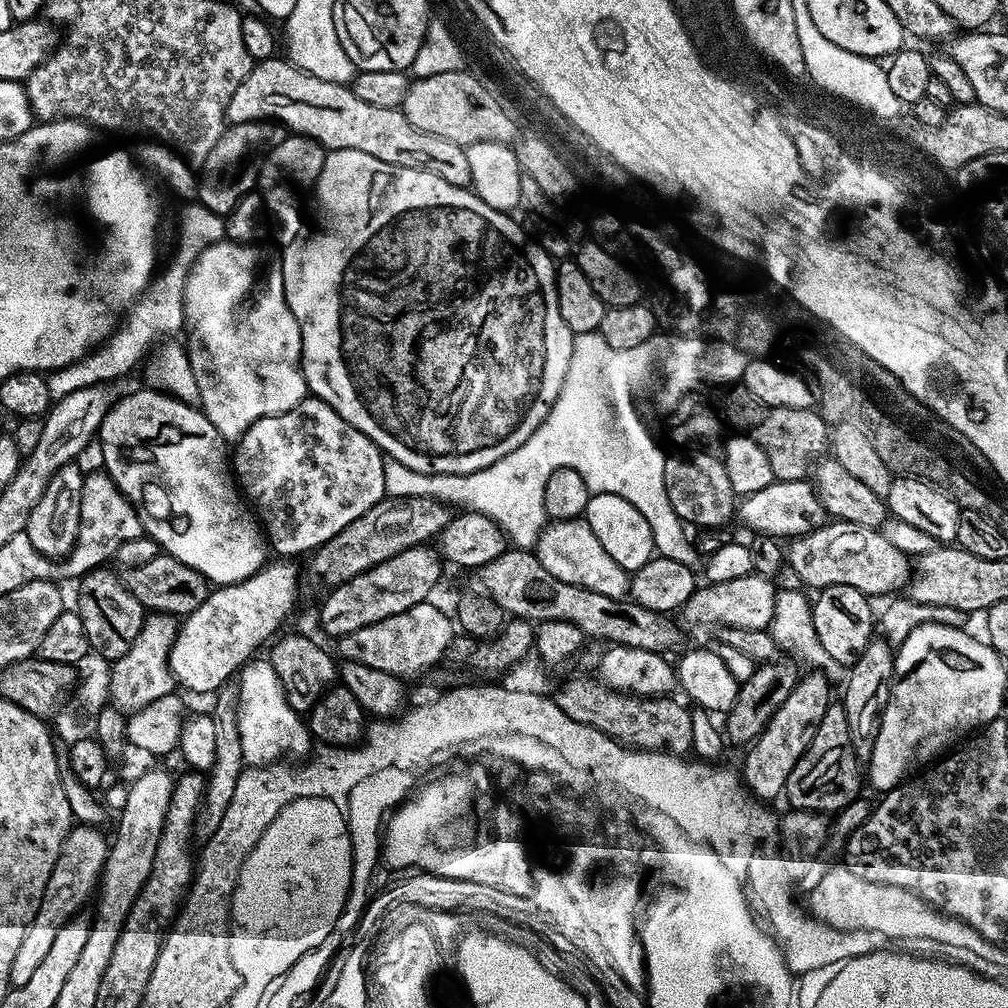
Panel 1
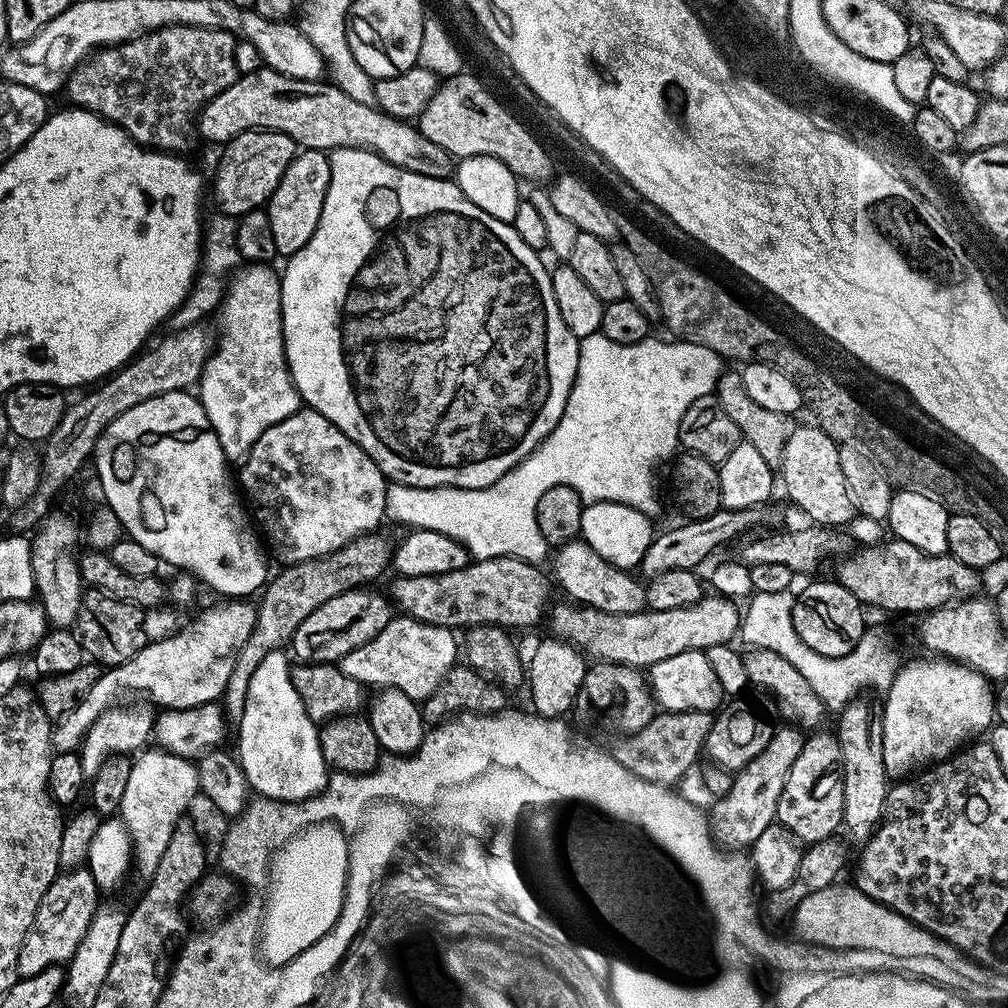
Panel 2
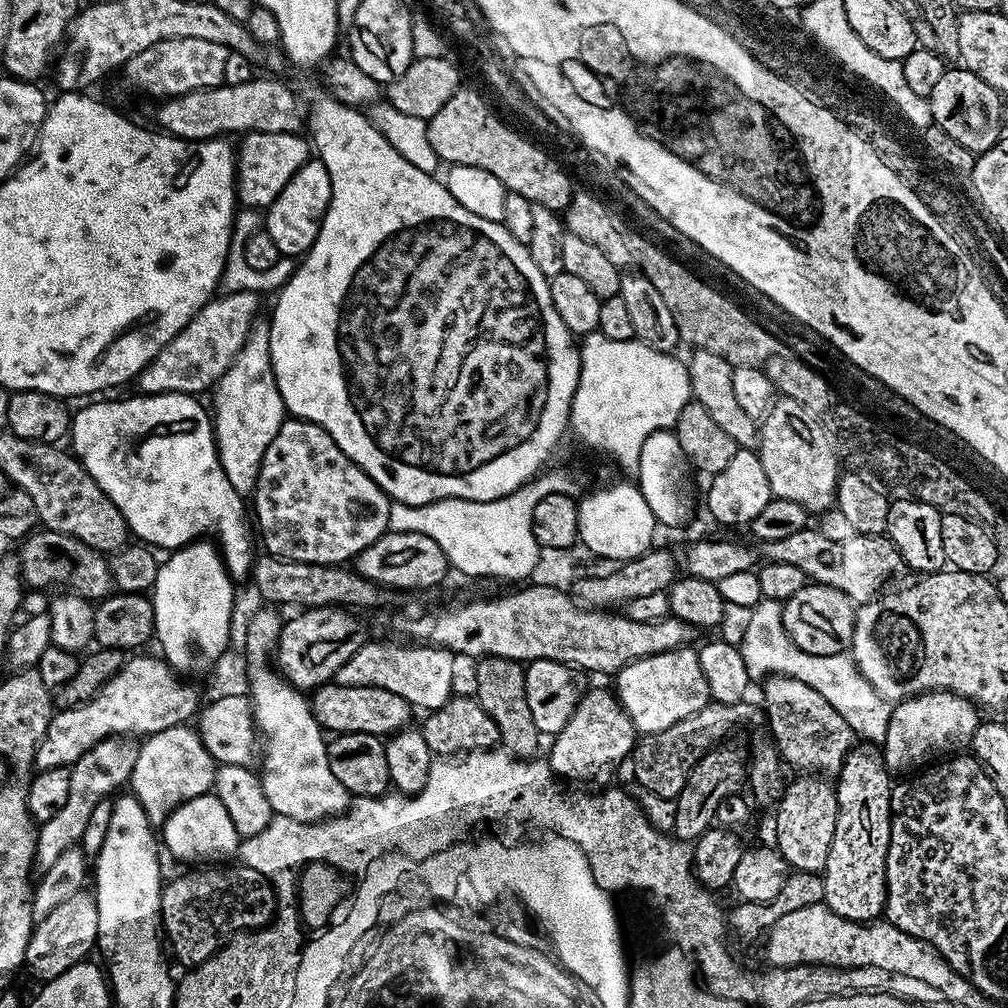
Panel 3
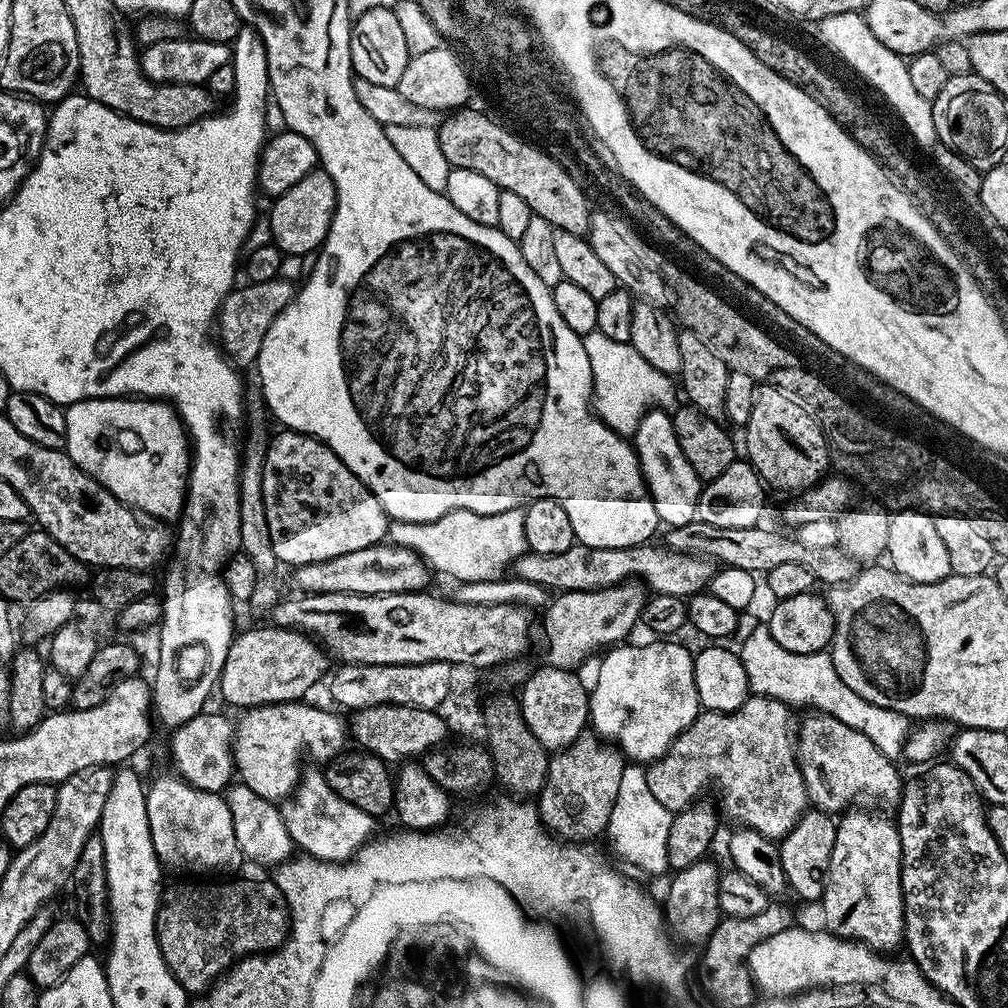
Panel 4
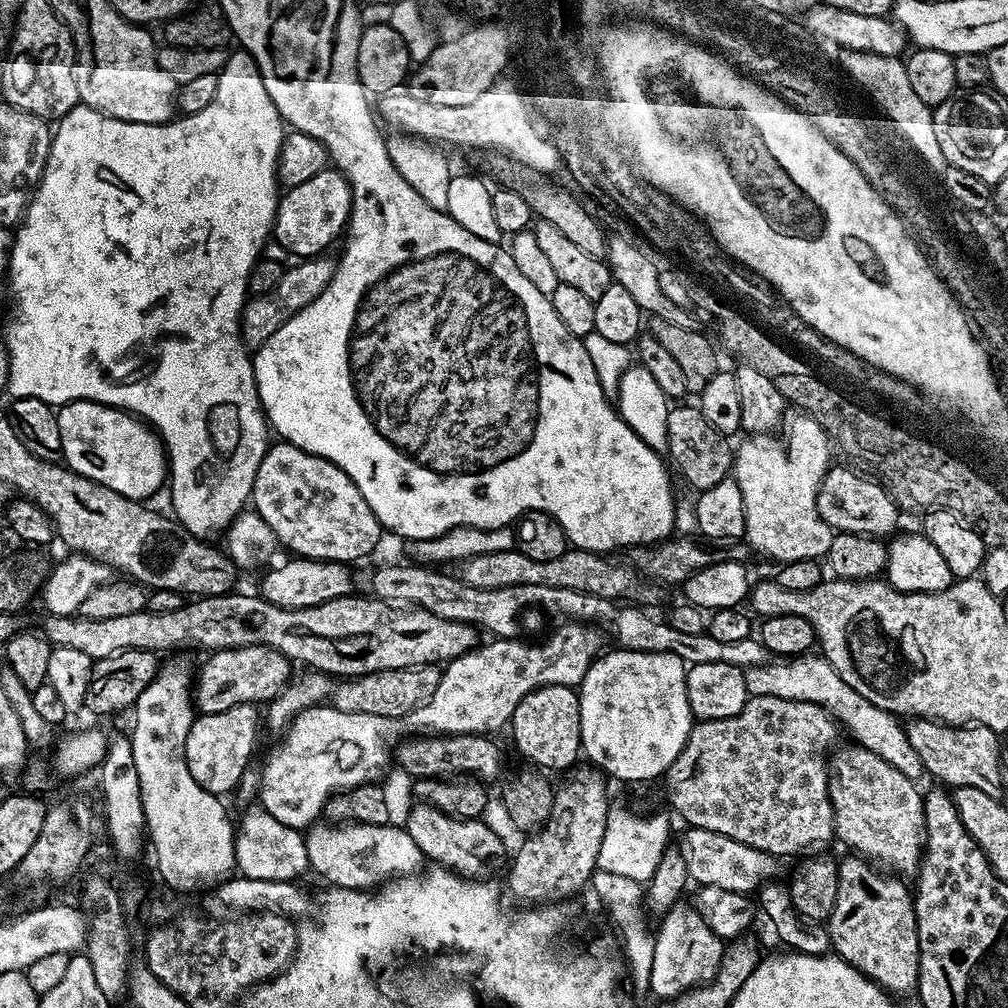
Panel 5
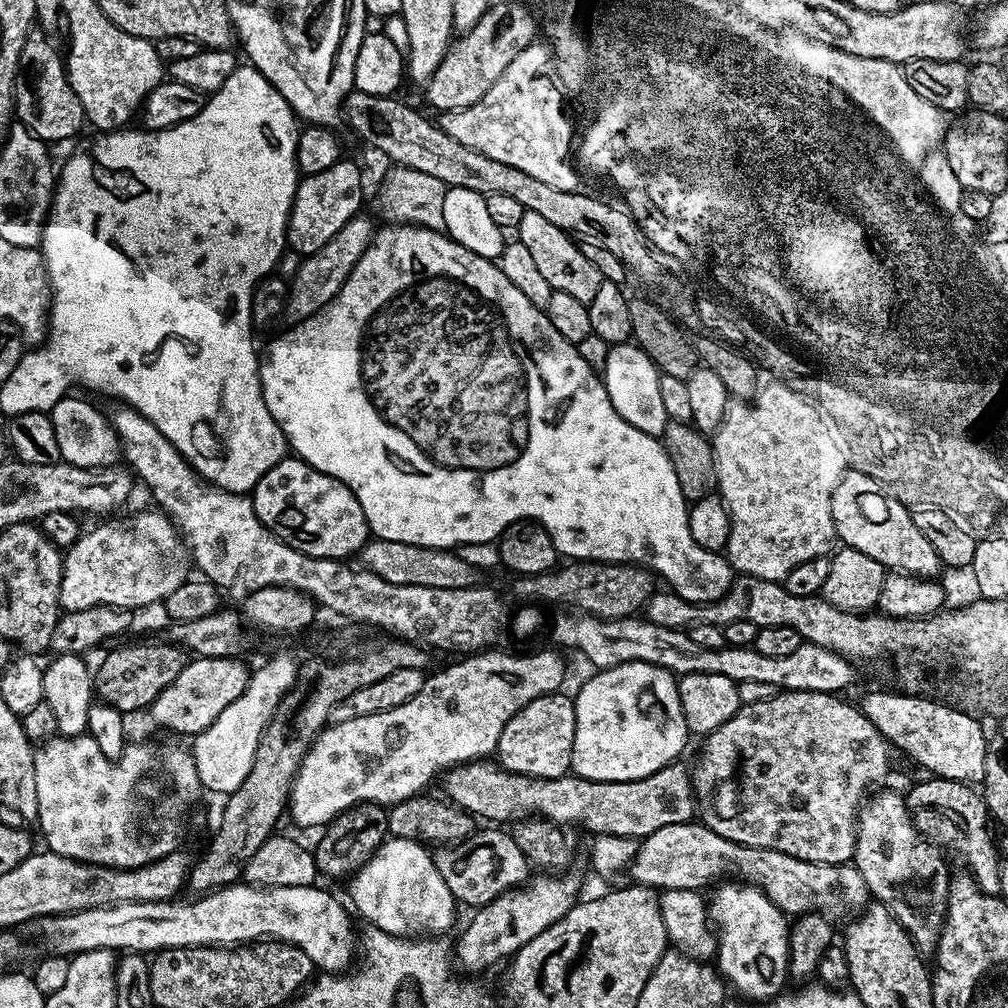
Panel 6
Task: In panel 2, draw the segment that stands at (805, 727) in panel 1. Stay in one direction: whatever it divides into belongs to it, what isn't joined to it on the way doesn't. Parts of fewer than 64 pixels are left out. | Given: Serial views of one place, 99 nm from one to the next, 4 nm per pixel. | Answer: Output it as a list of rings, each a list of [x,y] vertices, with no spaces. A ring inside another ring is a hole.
[[[795,726],[777,727],[770,742],[766,742],[766,750],[733,775],[730,792],[712,804],[712,812],[710,808],[712,839],[721,849],[751,849],[755,840],[762,838],[762,830],[774,823],[778,798],[782,798],[782,790],[786,786],[786,774],[790,774],[790,766],[794,766],[798,754],[802,754],[805,739],[805,733]]]

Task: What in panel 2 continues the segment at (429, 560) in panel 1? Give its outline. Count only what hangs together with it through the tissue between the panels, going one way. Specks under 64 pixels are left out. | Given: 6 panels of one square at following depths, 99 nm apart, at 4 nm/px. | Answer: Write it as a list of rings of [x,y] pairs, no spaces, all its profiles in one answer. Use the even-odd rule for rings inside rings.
[[[351,588],[330,598],[330,602],[322,602],[322,606],[318,606],[318,610],[314,610],[314,614],[310,614],[292,635],[291,655],[305,664],[336,664],[350,654],[350,650],[358,650],[358,646],[370,642],[374,634],[382,634],[394,618],[394,605],[383,591],[374,592],[372,588]]]

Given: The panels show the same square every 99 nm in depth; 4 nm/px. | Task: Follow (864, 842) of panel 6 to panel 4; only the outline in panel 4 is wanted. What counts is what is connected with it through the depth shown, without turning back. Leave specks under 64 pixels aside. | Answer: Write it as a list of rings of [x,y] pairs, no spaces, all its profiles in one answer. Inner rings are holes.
[[[813,711],[798,724],[796,760],[800,763],[804,785],[813,809],[829,814],[843,814],[859,800],[877,800],[880,804],[895,805],[900,799],[902,779],[893,761],[866,734],[858,734],[838,722],[838,718]]]

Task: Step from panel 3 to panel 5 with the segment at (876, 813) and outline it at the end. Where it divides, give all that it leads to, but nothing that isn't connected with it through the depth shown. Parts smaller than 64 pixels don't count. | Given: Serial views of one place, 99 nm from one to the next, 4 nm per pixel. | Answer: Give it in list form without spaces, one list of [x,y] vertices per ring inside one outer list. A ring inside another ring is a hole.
[[[855,855],[838,864],[838,894],[834,898],[834,910],[826,922],[831,951],[841,956],[850,966],[870,977],[889,994],[908,992],[920,983],[920,951],[918,950],[918,926],[916,925],[916,905],[913,893],[903,879],[892,874],[885,874],[879,867]]]

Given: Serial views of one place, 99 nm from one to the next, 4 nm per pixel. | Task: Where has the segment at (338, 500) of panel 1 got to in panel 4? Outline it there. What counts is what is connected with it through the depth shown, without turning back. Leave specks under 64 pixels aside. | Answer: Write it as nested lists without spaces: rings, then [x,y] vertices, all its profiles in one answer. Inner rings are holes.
[[[280,430],[273,440],[271,437],[267,441],[262,498],[266,502],[266,522],[270,522],[270,542],[281,565],[299,566],[338,558],[338,554],[350,554],[381,543],[388,535],[390,518],[384,513],[382,502],[374,498],[372,491],[344,465],[342,458],[338,458],[328,444],[301,432]]]

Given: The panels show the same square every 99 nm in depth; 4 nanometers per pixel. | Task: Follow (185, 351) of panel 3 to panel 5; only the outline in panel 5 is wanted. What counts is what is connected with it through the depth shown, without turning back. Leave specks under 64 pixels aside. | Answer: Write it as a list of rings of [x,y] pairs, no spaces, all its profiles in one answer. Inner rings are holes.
[[[328,254],[304,258],[293,264],[296,264],[293,268],[285,267],[282,282],[278,282],[275,290],[267,292],[265,296],[249,299],[245,303],[244,314],[240,317],[240,331],[249,349],[262,347],[266,338],[270,338],[270,334],[274,334],[288,319],[298,314],[298,310],[310,306],[310,302],[314,302],[314,298],[318,298],[318,294],[326,290],[330,278],[334,278],[336,260],[328,257]]]

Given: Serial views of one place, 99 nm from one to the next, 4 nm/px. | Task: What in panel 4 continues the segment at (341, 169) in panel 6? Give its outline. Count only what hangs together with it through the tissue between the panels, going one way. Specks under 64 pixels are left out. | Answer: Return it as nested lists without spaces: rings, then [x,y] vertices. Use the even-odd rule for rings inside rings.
[[[317,170],[306,174],[302,182],[290,186],[286,194],[271,201],[272,212],[267,213],[272,227],[272,238],[277,248],[285,257],[304,256],[307,252],[315,253],[323,245],[330,230],[330,222],[336,209],[336,191],[330,174]]]

